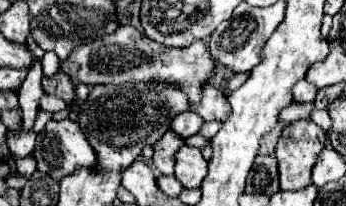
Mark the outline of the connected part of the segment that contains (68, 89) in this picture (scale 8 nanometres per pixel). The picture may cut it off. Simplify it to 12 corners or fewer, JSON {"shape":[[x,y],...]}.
{"shape":[[63,72],[43,76],[45,94],[55,94],[67,104],[73,102],[75,90]]}

